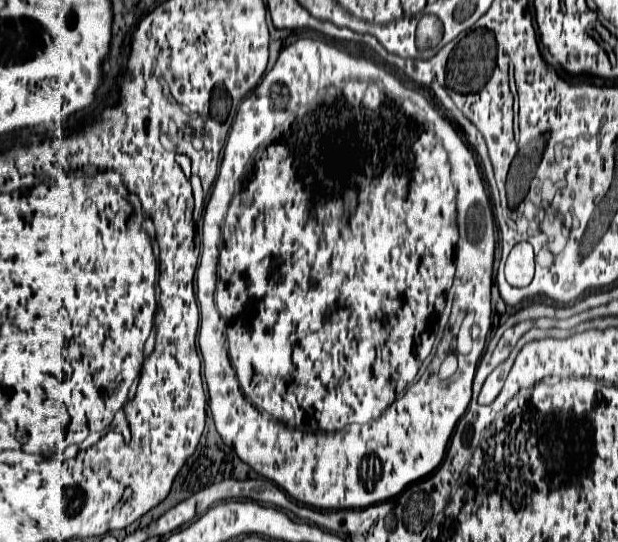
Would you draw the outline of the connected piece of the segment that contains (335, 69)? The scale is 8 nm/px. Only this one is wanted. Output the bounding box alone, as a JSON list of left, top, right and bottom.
[194,39,496,509]

